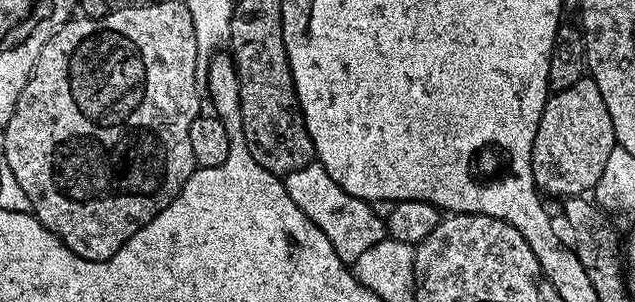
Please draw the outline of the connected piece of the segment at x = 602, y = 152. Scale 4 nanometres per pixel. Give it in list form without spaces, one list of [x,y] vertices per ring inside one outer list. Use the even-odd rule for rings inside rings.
[[[584,76],[572,88],[551,93],[544,104],[540,124],[536,128],[536,140],[532,140],[532,176],[534,184],[543,195],[555,194],[558,200],[574,195],[585,195],[593,191],[594,185],[602,181],[604,164],[612,156],[615,148],[612,116],[608,116],[608,107],[604,105],[604,96],[596,88],[593,78]]]

